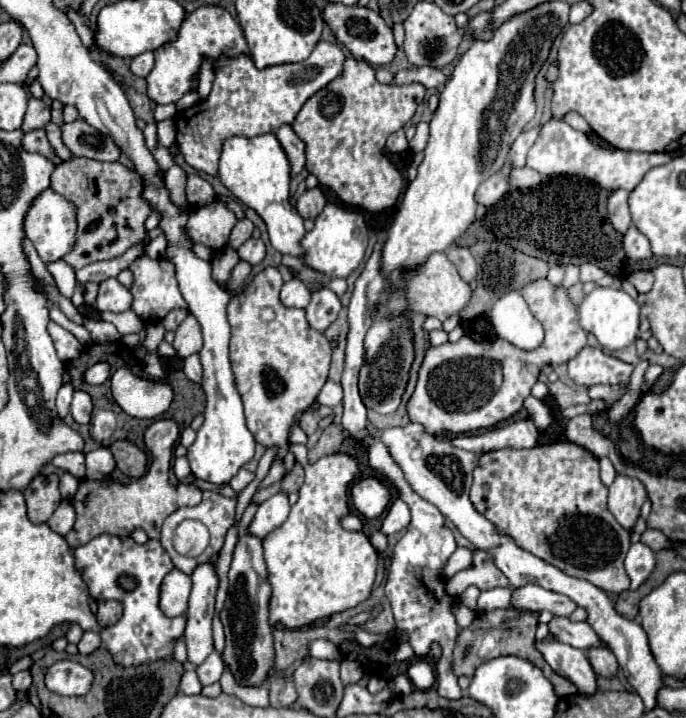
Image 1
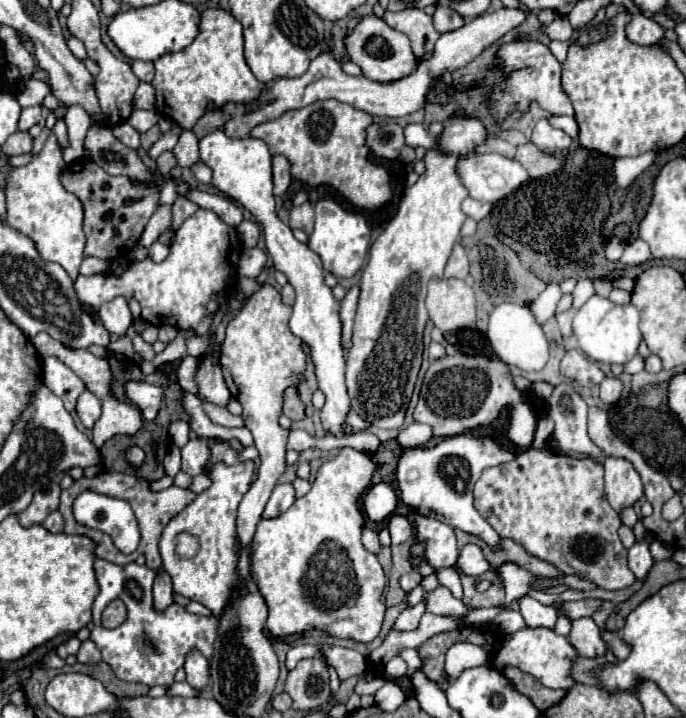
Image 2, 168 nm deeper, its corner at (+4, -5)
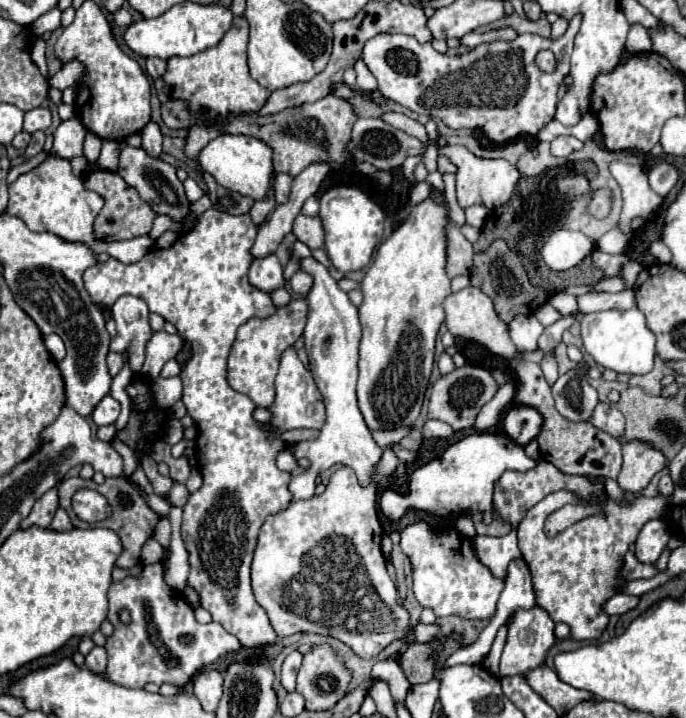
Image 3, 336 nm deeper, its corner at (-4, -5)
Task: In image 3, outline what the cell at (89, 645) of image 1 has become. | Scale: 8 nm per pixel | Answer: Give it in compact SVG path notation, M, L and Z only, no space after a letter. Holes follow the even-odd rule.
M94 647L88 655L86 655L86 667L94 673L104 673L106 671L106 649L104 647Z

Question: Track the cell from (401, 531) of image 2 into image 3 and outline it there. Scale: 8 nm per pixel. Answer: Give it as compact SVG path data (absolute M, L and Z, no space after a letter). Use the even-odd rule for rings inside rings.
M426 523L408 525L400 535L402 535L400 547L412 559L414 565L414 595L422 607L430 607L436 613L436 617L446 617L456 613L470 619L490 619L494 615L496 601L504 589L504 581L492 577L492 573L474 557L472 541L468 537L460 535L456 529L446 533L434 533Z

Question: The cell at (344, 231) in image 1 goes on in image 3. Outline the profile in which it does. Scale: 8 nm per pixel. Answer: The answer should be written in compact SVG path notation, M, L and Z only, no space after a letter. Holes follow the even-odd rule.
M356 187L328 189L320 197L320 219L326 231L324 251L338 271L350 273L370 263L374 247L380 243L384 233L384 211L366 193Z

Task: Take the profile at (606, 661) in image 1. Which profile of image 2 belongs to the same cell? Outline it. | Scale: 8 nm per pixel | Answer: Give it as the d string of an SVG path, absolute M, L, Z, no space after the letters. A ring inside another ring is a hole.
M592 617L574 619L568 639L582 657L598 657L606 653L606 643L602 641L600 629Z

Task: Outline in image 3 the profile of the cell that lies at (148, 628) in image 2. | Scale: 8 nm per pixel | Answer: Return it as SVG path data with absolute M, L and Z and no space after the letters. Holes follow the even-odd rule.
M160 563L154 565L144 565L140 575L130 575L124 577L122 581L116 581L108 589L108 621L114 625L114 633L106 639L106 651L108 651L108 669L106 669L106 679L112 683L130 687L130 689L140 689L146 683L172 683L178 687L184 687L186 681L196 675L202 667L216 663L222 655L238 651L240 641L232 637L220 623L198 623L194 619L192 607L182 599L182 595L174 593L166 581L164 581L164 567ZM128 609L132 615L130 625L122 625L118 621L118 611Z

